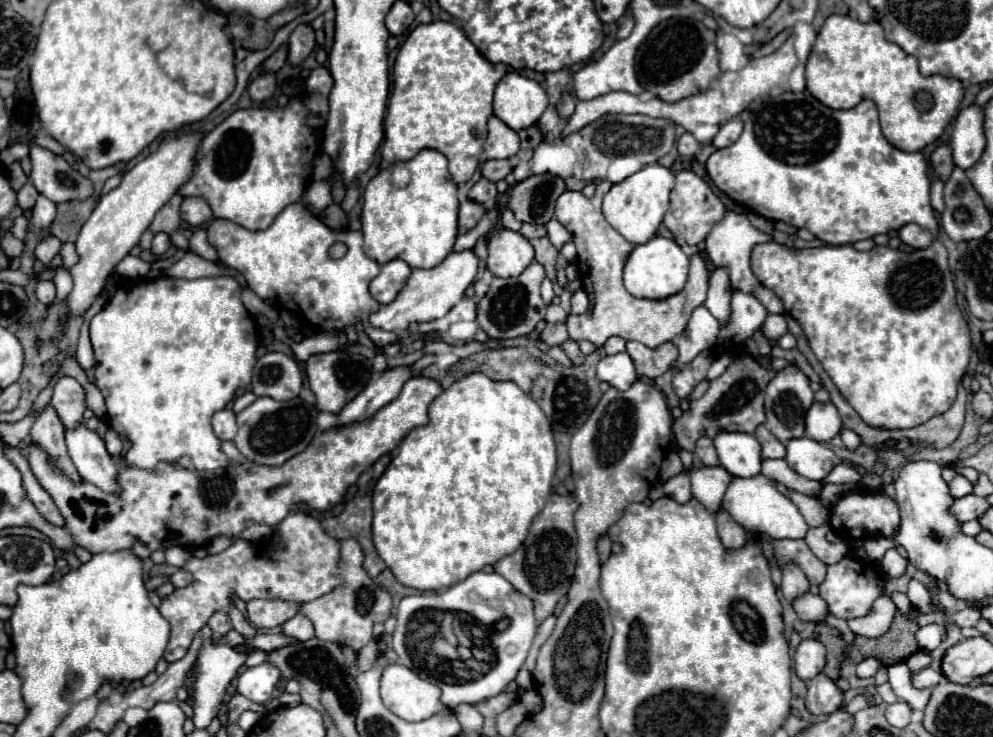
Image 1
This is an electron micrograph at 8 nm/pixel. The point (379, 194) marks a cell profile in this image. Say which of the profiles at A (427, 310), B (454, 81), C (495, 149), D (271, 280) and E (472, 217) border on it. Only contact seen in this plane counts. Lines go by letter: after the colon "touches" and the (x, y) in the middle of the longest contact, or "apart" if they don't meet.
A: touches (435, 265)
B: touches (446, 159)
C: apart
D: touches (364, 250)
E: touches (457, 217)

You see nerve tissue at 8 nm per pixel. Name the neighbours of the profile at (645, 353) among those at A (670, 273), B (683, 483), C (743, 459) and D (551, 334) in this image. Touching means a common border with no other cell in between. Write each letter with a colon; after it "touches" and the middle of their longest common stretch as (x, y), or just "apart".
A: apart
B: apart
C: apart
D: apart

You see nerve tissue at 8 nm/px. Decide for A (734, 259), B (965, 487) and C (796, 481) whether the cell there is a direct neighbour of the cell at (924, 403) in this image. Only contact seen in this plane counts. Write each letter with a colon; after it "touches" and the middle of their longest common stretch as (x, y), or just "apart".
A: touches (759, 281)
B: apart
C: apart

